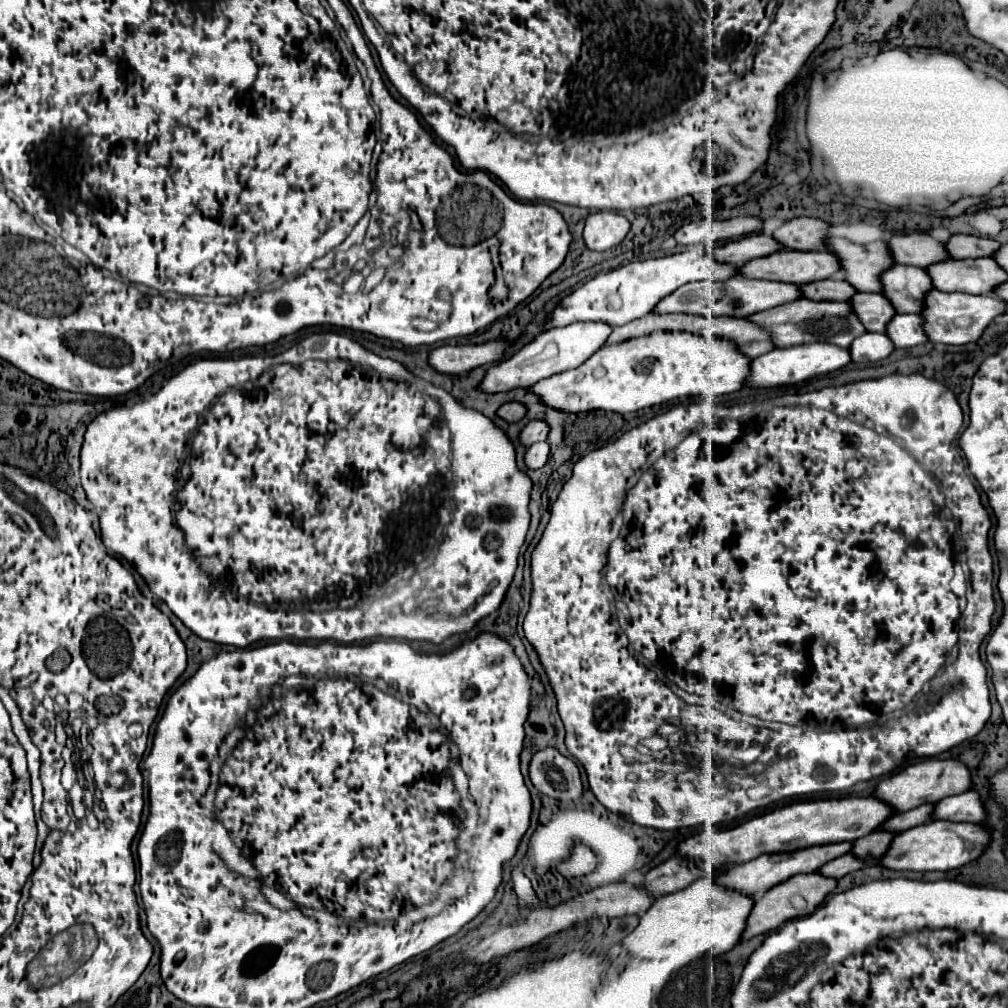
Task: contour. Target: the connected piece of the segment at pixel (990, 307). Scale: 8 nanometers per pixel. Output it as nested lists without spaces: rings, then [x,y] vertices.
[[[937,289],[927,291],[925,297],[925,309],[921,313],[923,327],[927,333],[927,339],[931,343],[943,343],[943,345],[965,345],[971,341],[977,341],[985,327],[993,323],[997,315],[1003,315],[1007,309],[1007,303],[1001,301],[995,295],[969,295],[969,293],[943,293]]]

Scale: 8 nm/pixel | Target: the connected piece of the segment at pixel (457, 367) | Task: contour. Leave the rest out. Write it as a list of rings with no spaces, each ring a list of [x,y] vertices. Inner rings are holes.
[[[497,339],[483,345],[441,345],[429,353],[429,365],[439,373],[467,373],[473,367],[499,361],[507,343]]]

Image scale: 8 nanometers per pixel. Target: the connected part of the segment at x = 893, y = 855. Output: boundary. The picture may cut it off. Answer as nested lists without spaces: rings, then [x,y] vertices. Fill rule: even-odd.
[[[929,821],[893,837],[879,865],[893,871],[949,871],[977,859],[989,843],[989,831],[973,823]]]

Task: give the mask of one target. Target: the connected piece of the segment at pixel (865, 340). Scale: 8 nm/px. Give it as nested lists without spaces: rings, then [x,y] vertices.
[[[865,333],[863,337],[857,337],[851,347],[849,355],[855,363],[875,363],[885,359],[893,351],[893,343],[883,333]]]

